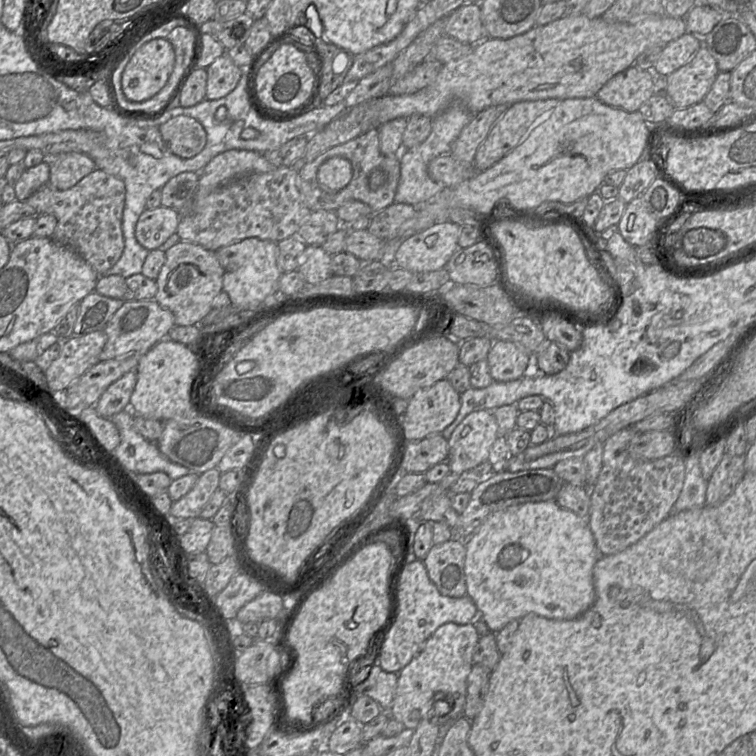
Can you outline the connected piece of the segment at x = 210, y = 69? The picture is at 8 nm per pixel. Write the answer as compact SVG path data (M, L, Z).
M227 53L217 57L206 68L206 99L217 100L233 91L242 76L242 69L233 62Z

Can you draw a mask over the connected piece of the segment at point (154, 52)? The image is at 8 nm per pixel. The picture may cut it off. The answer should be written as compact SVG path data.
M167 38L146 42L136 50L122 73L122 92L134 102L152 98L166 85L174 63L175 51Z

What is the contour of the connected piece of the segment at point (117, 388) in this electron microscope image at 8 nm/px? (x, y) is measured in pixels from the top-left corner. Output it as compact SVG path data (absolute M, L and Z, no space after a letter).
M135 370L125 373L100 396L94 405L95 411L105 418L111 418L115 414L129 409L130 398L136 382L137 374Z

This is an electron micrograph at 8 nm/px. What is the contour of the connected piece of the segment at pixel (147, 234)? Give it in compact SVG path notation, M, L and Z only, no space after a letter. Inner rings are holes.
M171 208L145 209L137 221L135 237L147 250L157 250L177 232L179 222L180 213Z

